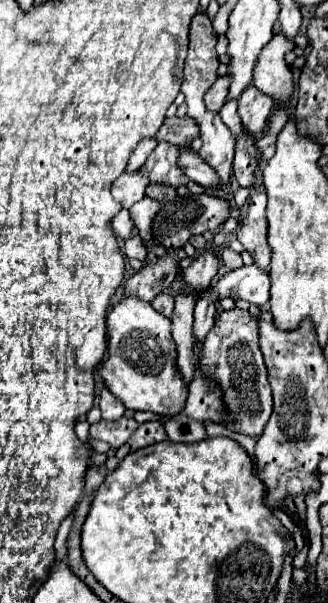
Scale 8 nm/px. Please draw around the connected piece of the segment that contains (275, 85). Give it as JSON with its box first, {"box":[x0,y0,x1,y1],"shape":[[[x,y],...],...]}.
{"box":[253,33,293,109],"shape":[[[281,33],[273,35],[271,43],[263,47],[253,75],[253,85],[271,97],[281,109],[289,109],[293,97],[293,73],[283,59],[291,47],[293,41],[285,39]]]}

